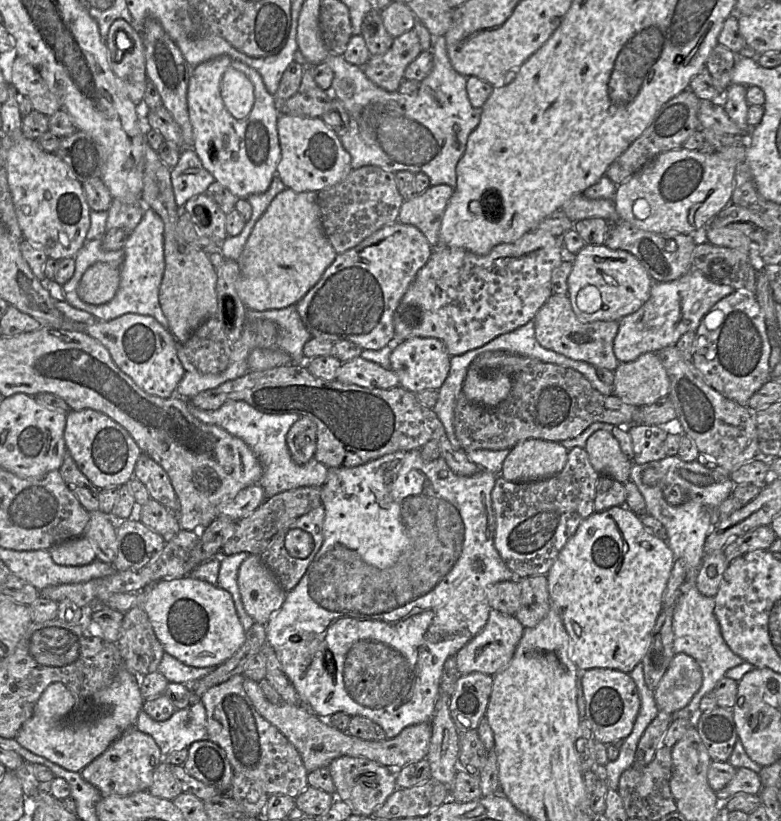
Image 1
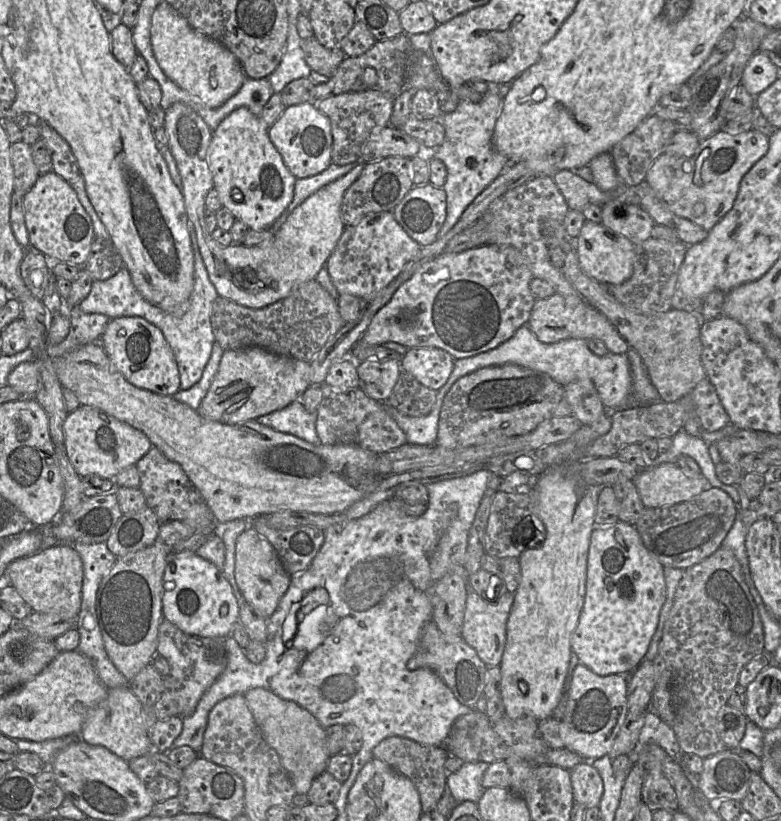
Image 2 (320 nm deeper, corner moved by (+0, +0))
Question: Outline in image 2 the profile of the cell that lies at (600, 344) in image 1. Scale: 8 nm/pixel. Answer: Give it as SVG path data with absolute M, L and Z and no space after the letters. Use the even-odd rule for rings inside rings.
M555 292L550 297L536 299L527 325L535 337L544 343L555 343L568 338L598 339L610 353L626 354L630 349L607 317L586 302L581 295L564 297Z

